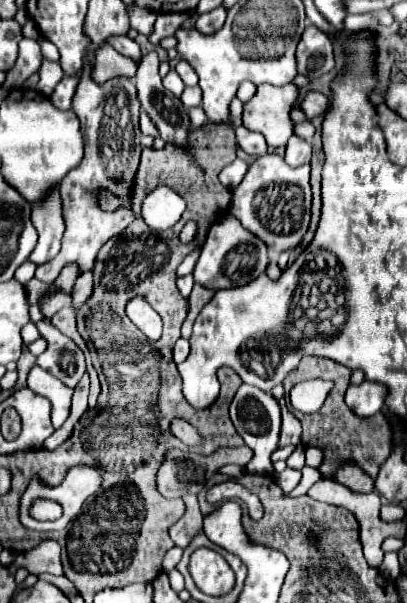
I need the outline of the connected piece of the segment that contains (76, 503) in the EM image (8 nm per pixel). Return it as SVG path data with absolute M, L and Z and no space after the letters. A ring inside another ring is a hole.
M75 465L68 471L64 482L55 487L50 487L50 485L46 485L46 483L42 483L42 481L40 481L40 477L32 477L30 485L26 487L26 493L22 493L22 497L20 497L20 523L22 523L26 529L32 529L32 531L65 530L81 513L82 503L84 503L86 499L96 497L98 489L100 489L100 473L98 473L98 469L88 467L88 465ZM36 497L52 497L52 499L56 499L56 497L58 497L58 499L62 499L62 501L60 501L60 505L62 505L62 509L64 509L62 517L60 517L60 519L56 519L56 521L46 521L46 523L34 521L34 519L28 515L28 507L30 507L32 499L36 499Z

